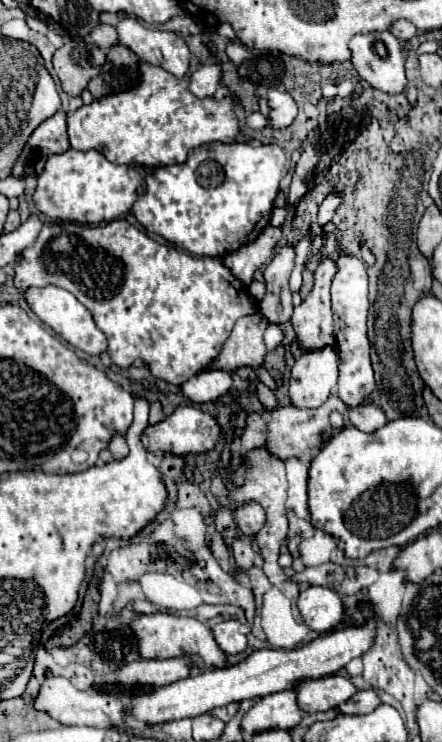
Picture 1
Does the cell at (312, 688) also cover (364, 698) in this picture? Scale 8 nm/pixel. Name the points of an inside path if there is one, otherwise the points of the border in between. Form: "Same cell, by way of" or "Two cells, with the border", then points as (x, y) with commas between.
Two cells, with the border (337, 708), (339, 705), (341, 705), (341, 703), (348, 701), (358, 691), (359, 686)

